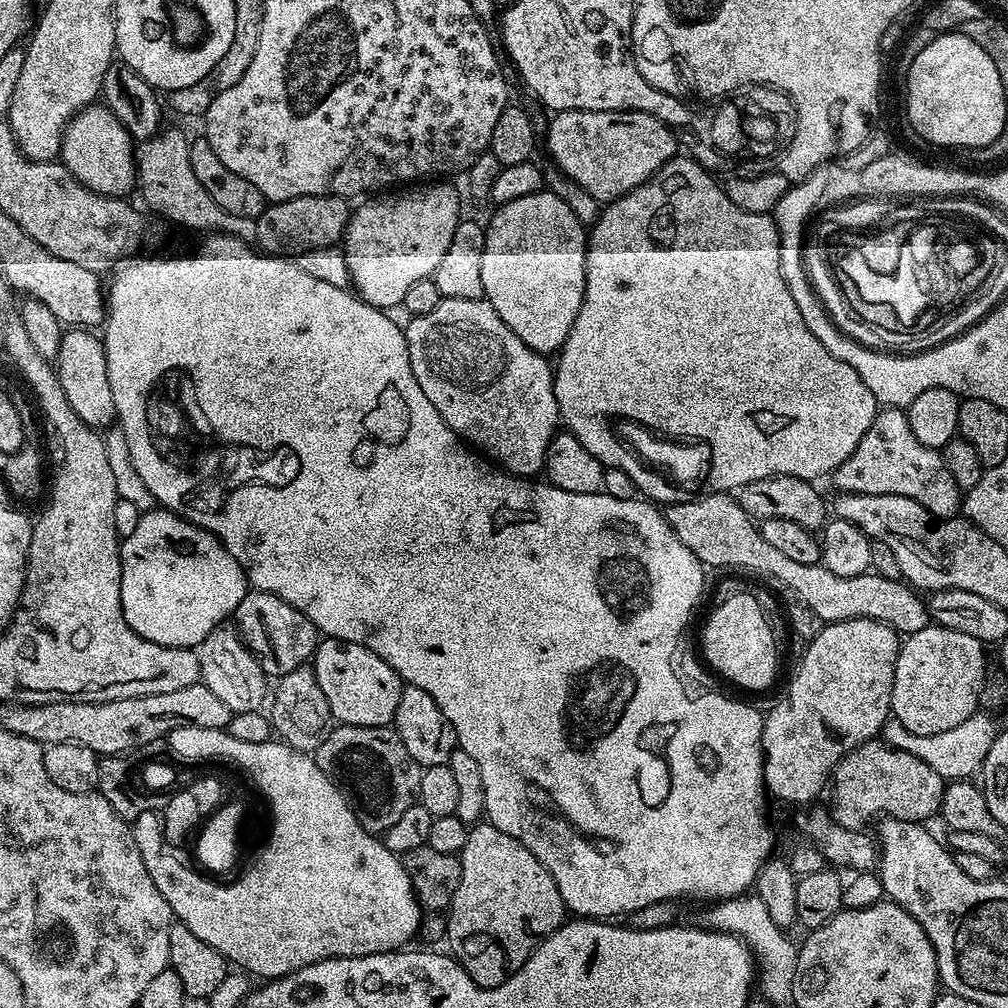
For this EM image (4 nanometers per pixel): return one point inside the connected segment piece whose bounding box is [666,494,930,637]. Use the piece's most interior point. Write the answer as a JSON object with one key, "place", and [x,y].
{"place":[715,528]}

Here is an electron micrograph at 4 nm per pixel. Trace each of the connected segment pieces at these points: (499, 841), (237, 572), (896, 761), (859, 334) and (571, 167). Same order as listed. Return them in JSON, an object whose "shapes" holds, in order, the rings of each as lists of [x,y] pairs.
{"shapes":[[[[477,822],[468,829],[466,846],[458,853],[462,866],[462,878],[458,890],[454,890],[452,905],[448,908],[448,936],[456,944],[464,944],[468,953],[462,956],[464,968],[480,988],[493,988],[497,977],[488,976],[492,956],[488,952],[476,952],[480,940],[476,936],[489,936],[496,940],[504,955],[508,970],[515,970],[528,961],[530,954],[551,932],[560,929],[566,920],[566,909],[550,870],[510,834],[502,834],[498,826]]],[[[159,506],[153,508],[150,512],[143,513],[139,519],[140,521],[133,526],[132,533],[123,537],[120,546],[120,561],[122,562],[122,590],[120,593],[122,594],[122,610],[126,622],[130,626],[130,630],[134,630],[134,634],[138,634],[150,642],[158,642],[158,646],[195,649],[215,627],[227,621],[235,613],[243,596],[250,591],[248,577],[245,576],[239,562],[232,557],[230,550],[226,550],[224,543],[213,532],[208,532],[205,528],[198,527],[197,524],[191,524],[189,520],[184,520],[178,514]]],[[[883,739],[868,740],[836,763],[830,780],[831,819],[844,828],[857,830],[867,829],[872,816],[928,822],[939,813],[945,783],[938,770],[930,770],[922,758],[914,758],[906,750],[889,748]]],[[[860,198],[855,202],[844,202],[836,206],[840,208],[828,208],[821,216],[819,213],[804,241],[804,265],[808,271],[808,277],[832,321],[846,335],[854,338],[862,346],[875,352],[887,352],[894,360],[897,358],[913,360],[917,357],[917,352],[929,352],[931,348],[937,348],[938,345],[945,344],[947,340],[955,340],[961,332],[980,323],[978,314],[966,314],[964,307],[982,290],[987,276],[995,269],[997,261],[1001,258],[998,241],[988,240],[984,230],[978,230],[978,218],[974,218],[970,214],[972,212],[970,199],[936,198],[936,206],[942,206],[942,210],[940,208],[924,208],[922,198],[908,198],[903,202],[896,198]]],[[[557,112],[548,124],[548,152],[553,164],[595,200],[611,202],[642,186],[678,152],[676,133],[645,112]]]]}

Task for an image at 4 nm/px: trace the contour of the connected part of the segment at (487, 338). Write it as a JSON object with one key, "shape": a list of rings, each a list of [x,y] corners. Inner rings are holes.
{"shape":[[[442,298],[430,314],[413,316],[407,322],[404,337],[410,350],[414,378],[418,378],[418,386],[422,386],[422,394],[430,398],[434,410],[442,414],[446,426],[503,471],[514,476],[535,477],[543,469],[550,442],[562,424],[552,385],[554,368],[549,357],[530,350],[530,346],[498,318],[498,310],[486,299]]]}

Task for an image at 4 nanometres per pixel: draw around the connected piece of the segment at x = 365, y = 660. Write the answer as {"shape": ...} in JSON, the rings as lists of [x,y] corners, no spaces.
{"shape":[[[321,639],[310,660],[310,666],[316,671],[318,686],[322,686],[326,702],[330,702],[333,721],[375,728],[391,725],[395,721],[402,687],[400,675],[386,666],[378,654],[366,650],[366,646],[345,640]]]}

